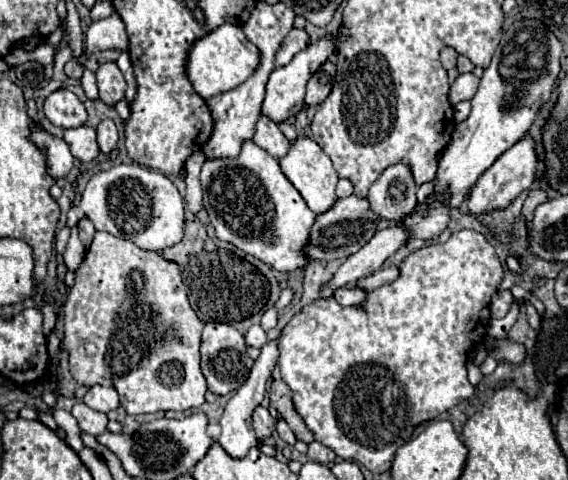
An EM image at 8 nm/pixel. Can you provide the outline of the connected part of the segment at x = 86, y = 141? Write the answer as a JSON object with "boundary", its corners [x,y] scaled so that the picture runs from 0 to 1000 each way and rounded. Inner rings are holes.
{"boundary":[[[141,260],[130,269],[113,269],[113,294],[123,302],[127,323],[144,335],[165,335],[176,323],[173,298],[169,298],[169,273],[162,265]]]}

